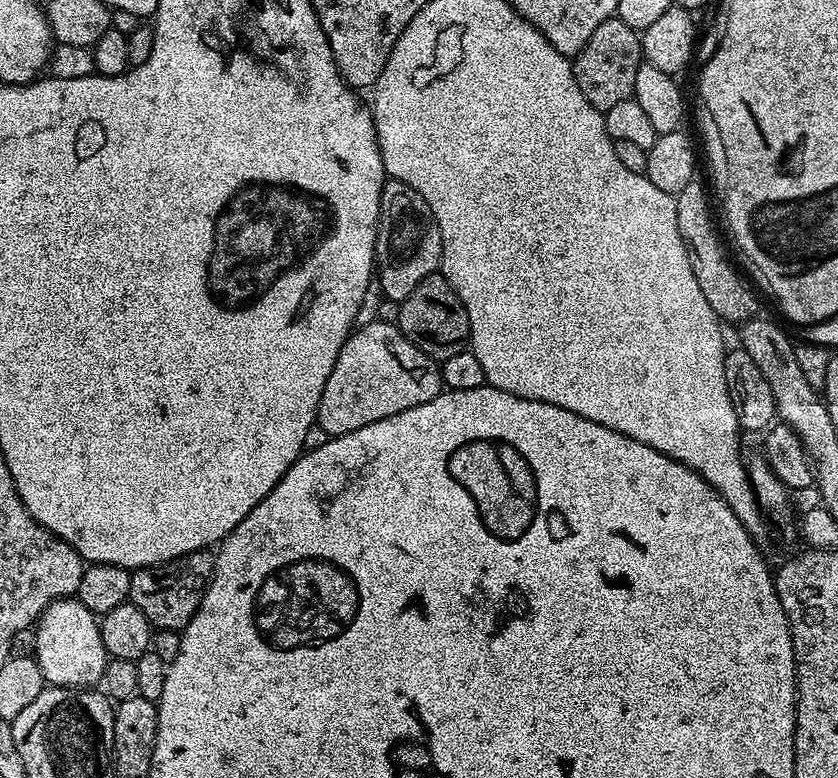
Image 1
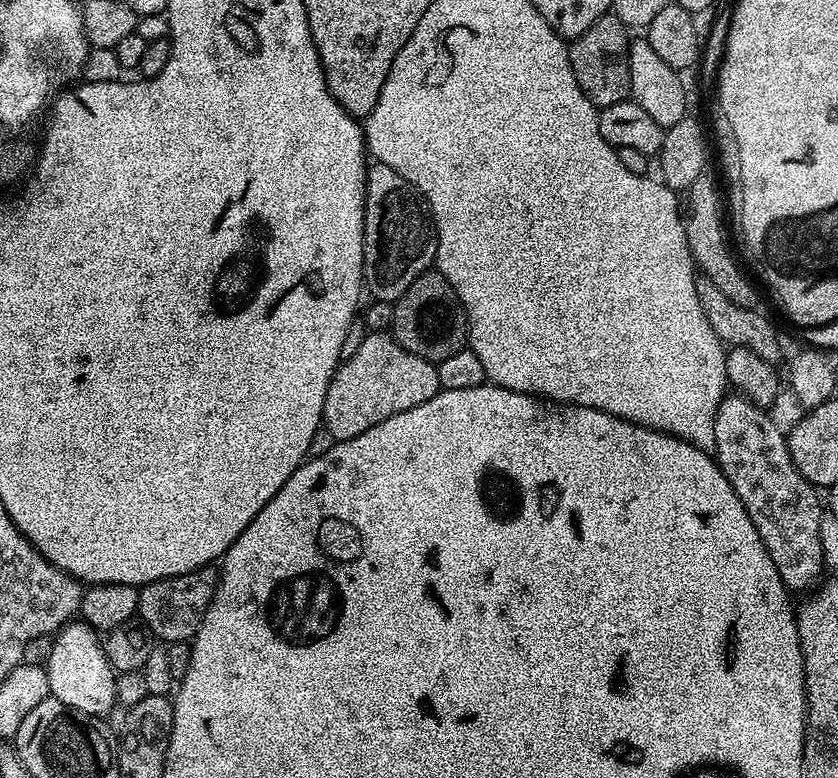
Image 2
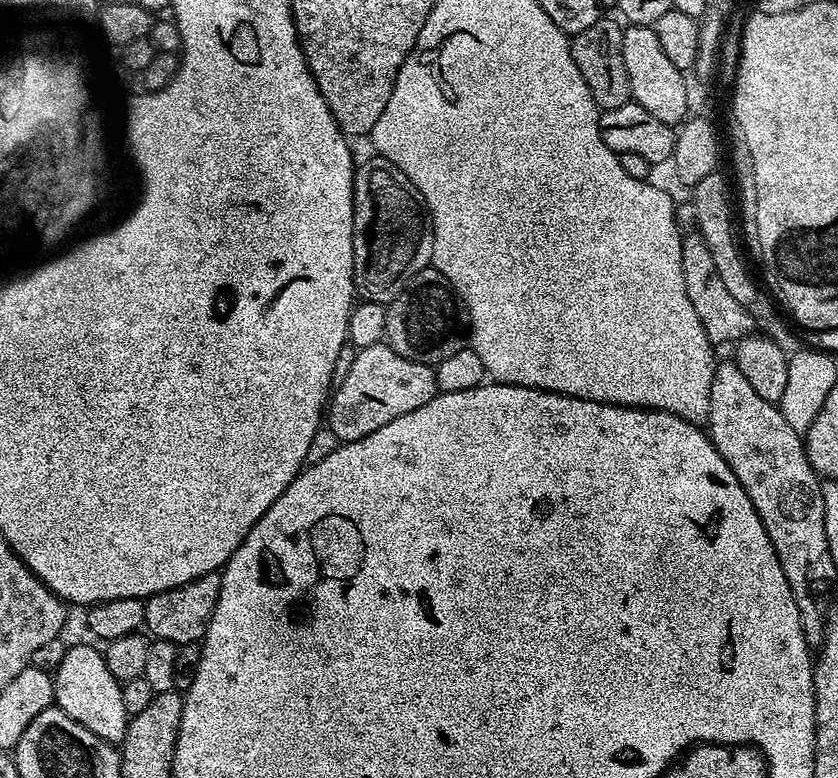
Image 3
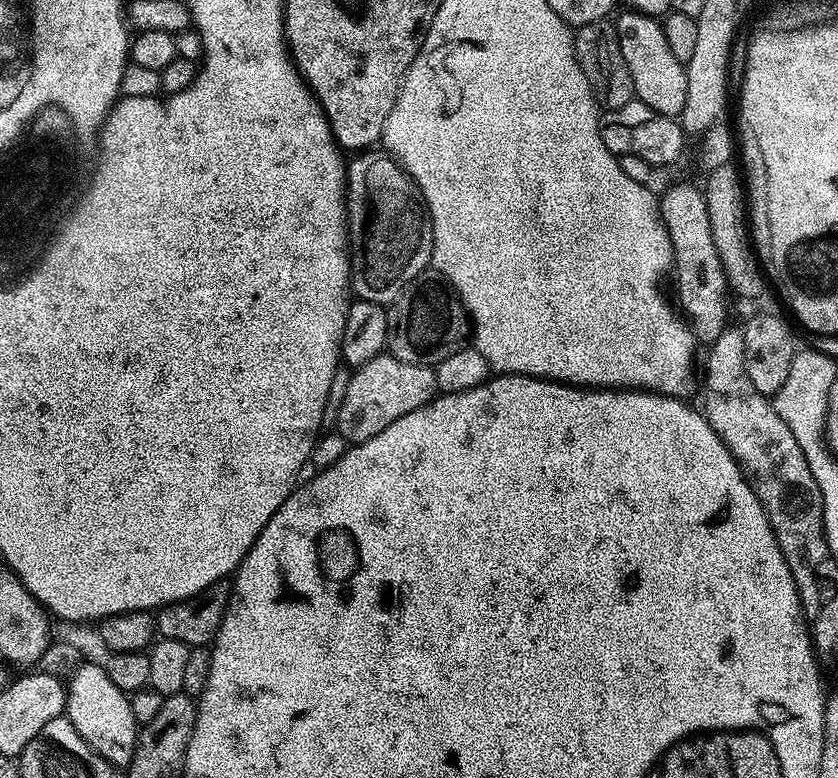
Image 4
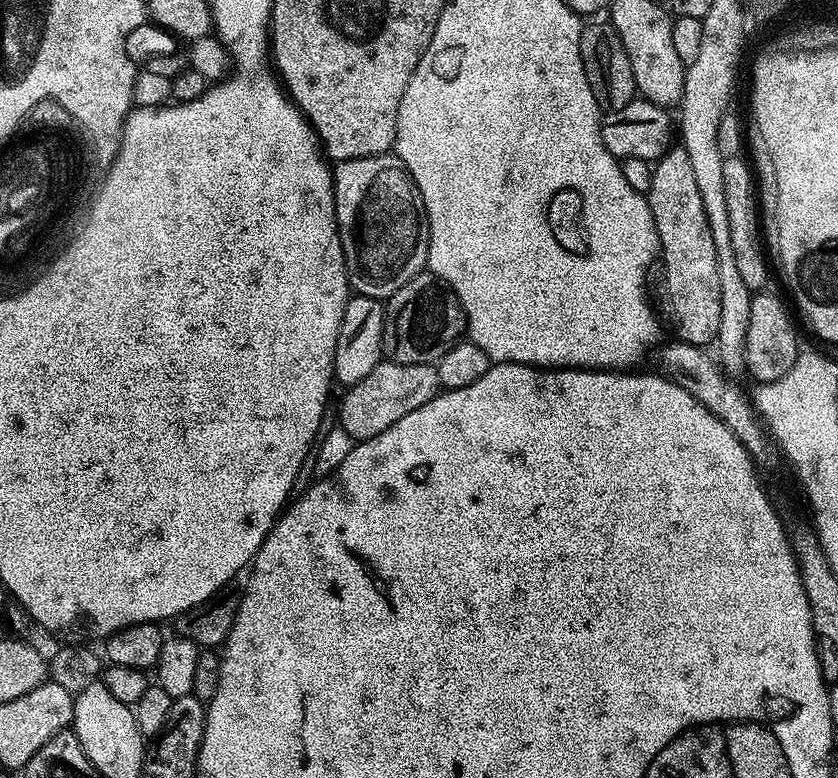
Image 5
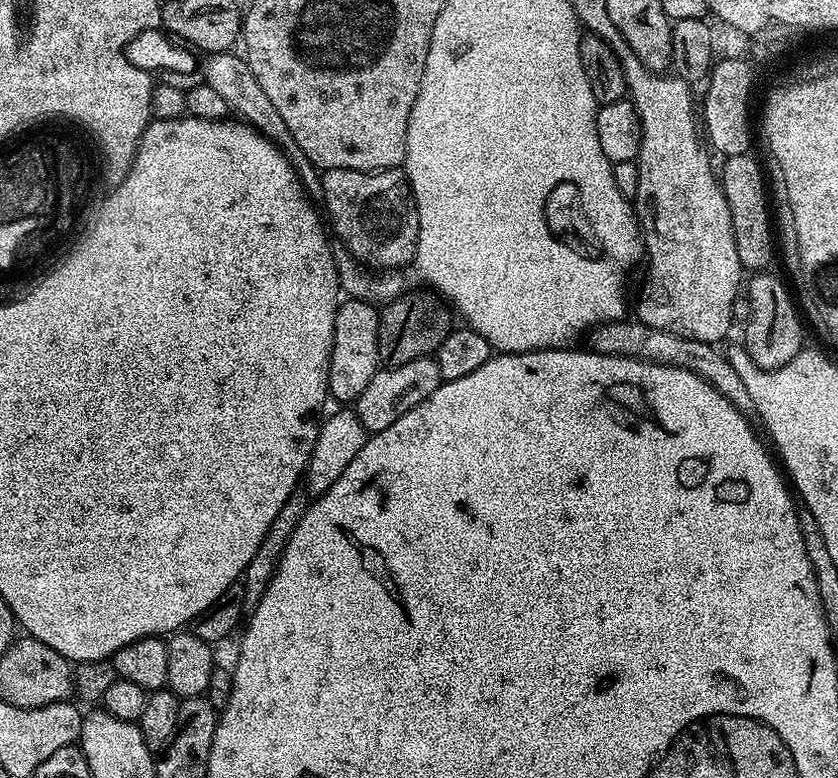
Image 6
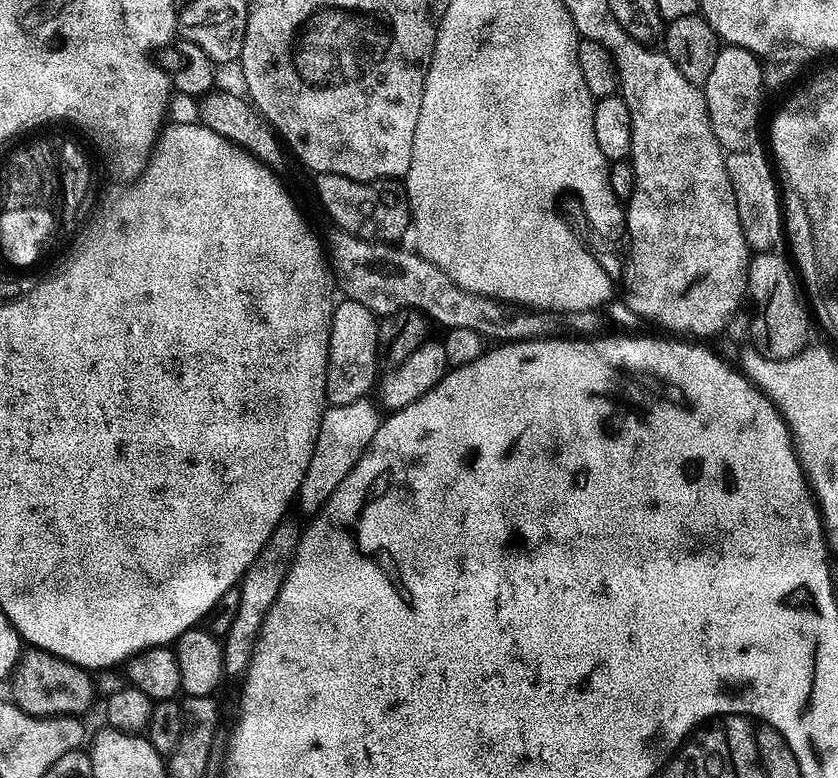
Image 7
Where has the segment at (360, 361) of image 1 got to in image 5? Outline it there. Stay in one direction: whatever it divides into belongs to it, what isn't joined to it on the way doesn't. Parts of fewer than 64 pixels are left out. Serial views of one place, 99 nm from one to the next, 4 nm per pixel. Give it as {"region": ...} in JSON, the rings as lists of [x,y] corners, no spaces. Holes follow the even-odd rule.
{"region":[[[382,362],[374,366],[362,382],[351,385],[345,391],[348,393],[340,404],[339,427],[344,428],[356,442],[374,438],[374,434],[382,434],[382,430],[394,426],[394,422],[410,414],[410,410],[418,410],[418,406],[430,402],[439,391],[440,379],[433,365]]]}

